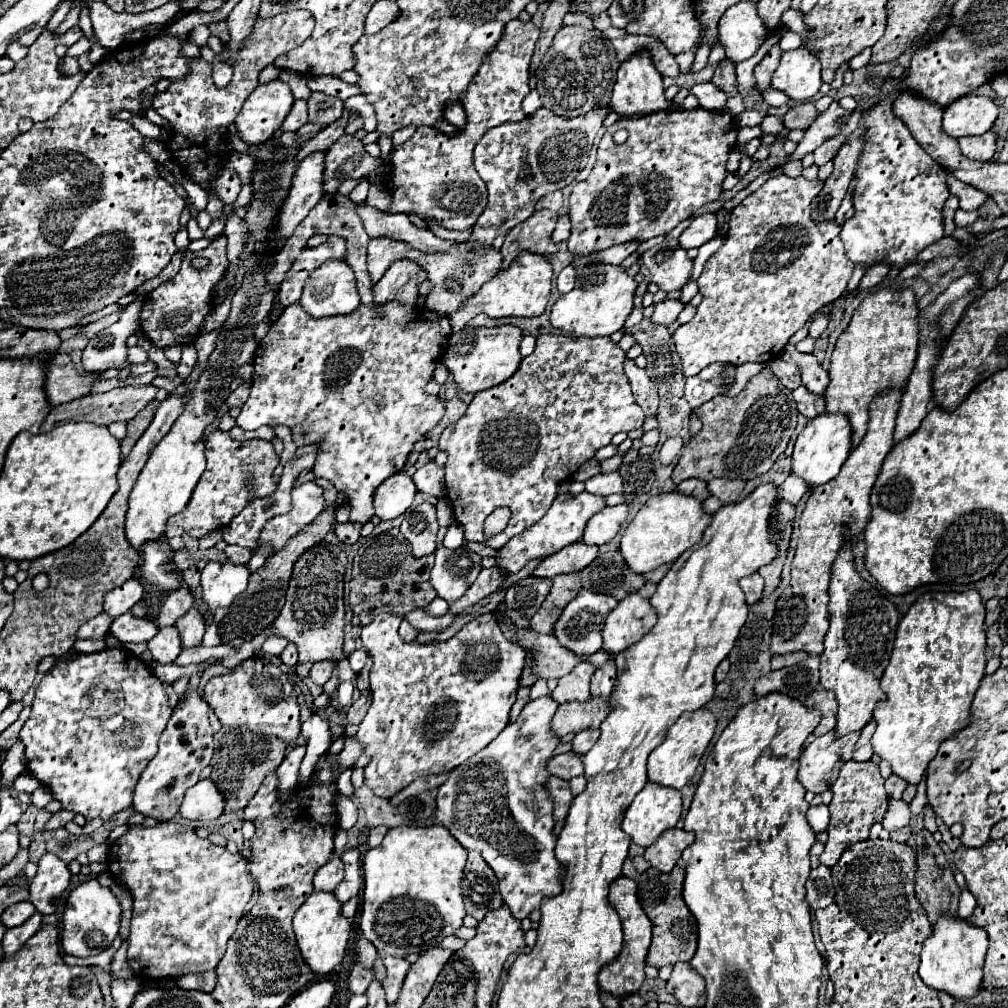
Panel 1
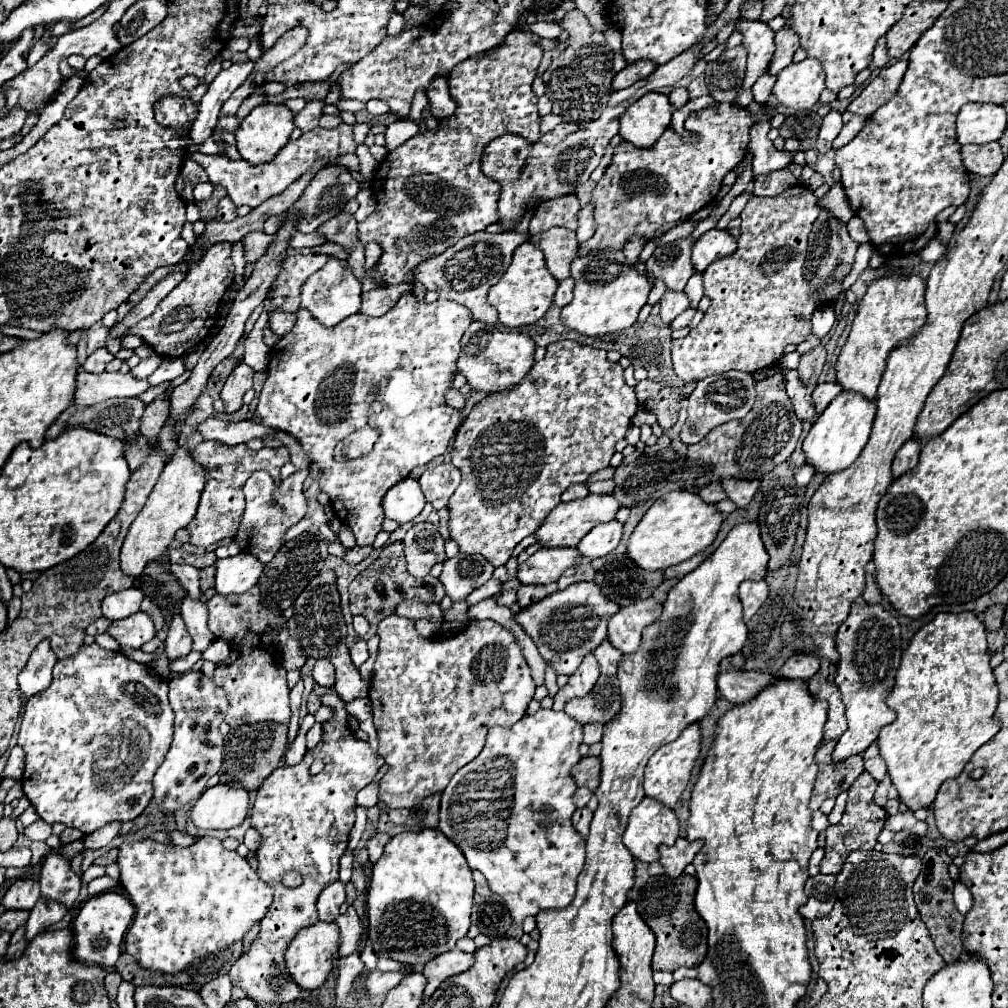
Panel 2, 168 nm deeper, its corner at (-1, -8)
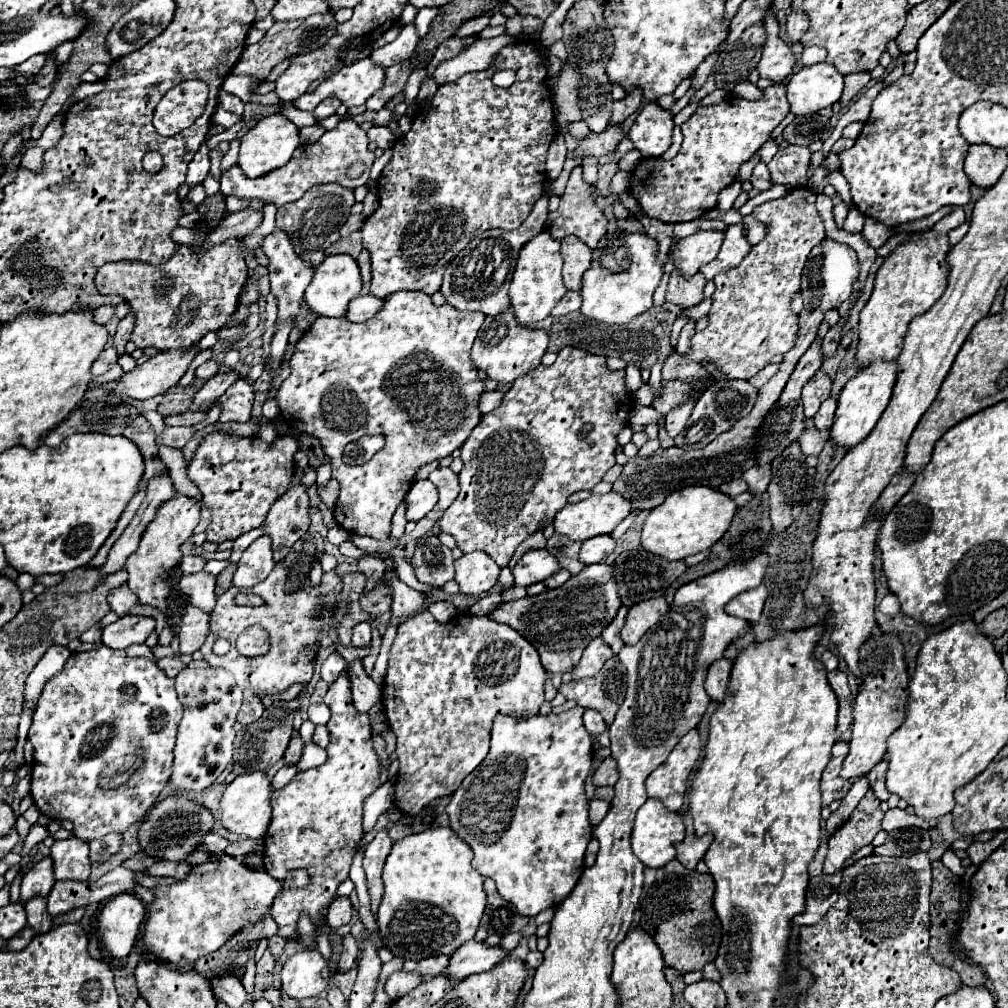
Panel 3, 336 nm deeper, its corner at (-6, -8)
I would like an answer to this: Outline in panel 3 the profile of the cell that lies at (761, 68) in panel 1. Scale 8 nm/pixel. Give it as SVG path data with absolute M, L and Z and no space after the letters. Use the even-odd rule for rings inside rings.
M792 10L790 16L788 16L788 20L786 20L786 34L788 34L788 40L790 40L792 44L798 44L806 30L808 30L808 18L806 18L806 14Z

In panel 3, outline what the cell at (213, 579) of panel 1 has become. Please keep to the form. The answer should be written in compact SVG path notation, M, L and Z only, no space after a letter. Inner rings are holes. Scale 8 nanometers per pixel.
M260 536L256 542L252 542L244 552L238 562L238 568L234 572L232 584L238 588L250 588L258 582L262 582L276 562L272 560L272 550L270 550L270 540L266 536Z

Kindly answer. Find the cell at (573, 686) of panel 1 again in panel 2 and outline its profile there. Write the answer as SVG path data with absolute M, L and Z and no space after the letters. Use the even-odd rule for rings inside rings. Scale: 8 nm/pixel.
M587 654L575 674L569 676L569 682L557 692L554 698L553 709L555 711L563 710L565 702L571 698L579 698L581 694L589 694L589 690L595 686L599 678L599 664L593 654Z

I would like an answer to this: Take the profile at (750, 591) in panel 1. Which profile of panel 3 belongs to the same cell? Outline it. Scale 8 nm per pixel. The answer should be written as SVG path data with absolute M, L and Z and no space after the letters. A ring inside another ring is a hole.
M760 584L752 590L748 590L748 592L742 592L738 598L730 600L728 606L726 606L726 612L732 614L732 616L738 616L738 618L756 622L762 614L766 596L768 596L768 590L766 590L764 584Z

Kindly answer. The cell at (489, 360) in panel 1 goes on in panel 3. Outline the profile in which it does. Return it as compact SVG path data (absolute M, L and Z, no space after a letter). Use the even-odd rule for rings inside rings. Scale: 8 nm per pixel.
M506 310L498 316L486 316L480 334L472 346L472 362L478 370L484 370L490 380L498 384L510 384L516 378L532 372L540 366L540 360L548 348L548 334L544 330L524 328L514 320L512 310Z

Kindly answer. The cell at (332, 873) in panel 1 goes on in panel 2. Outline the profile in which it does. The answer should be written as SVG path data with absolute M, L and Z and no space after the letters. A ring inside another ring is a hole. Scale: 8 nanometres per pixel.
M337 880L331 886L327 886L323 890L323 894L319 896L319 902L317 902L319 920L321 922L335 922L343 902L345 902L345 886Z

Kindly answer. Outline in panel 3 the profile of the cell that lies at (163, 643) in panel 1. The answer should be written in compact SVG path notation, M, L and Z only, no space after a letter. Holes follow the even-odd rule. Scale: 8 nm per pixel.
M188 606L186 614L182 616L180 628L178 628L178 640L180 640L180 654L194 654L206 640L210 616L202 610Z

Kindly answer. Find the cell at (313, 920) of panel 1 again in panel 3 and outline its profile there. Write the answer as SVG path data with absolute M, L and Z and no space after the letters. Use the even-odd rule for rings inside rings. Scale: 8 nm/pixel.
M316 948L296 952L282 966L282 988L292 998L320 996L328 982L328 962Z

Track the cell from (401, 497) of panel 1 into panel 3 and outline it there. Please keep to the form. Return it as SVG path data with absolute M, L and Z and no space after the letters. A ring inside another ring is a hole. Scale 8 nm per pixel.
M416 480L408 490L404 502L406 502L406 520L418 522L436 506L438 490L430 480Z

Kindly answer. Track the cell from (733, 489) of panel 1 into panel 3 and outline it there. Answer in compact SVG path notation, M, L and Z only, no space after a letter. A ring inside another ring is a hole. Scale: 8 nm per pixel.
M770 464L766 466L754 466L742 474L742 478L748 484L748 492L762 494L766 492L766 486L770 484Z

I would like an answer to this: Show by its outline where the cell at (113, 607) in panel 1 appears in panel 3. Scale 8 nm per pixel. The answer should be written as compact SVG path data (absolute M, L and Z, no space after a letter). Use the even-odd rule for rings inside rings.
M124 584L124 586L120 586L120 588L116 588L116 590L112 590L112 592L108 594L108 604L110 604L110 608L112 608L118 616L128 616L128 614L130 614L130 608L138 604L138 598L136 598L136 594Z

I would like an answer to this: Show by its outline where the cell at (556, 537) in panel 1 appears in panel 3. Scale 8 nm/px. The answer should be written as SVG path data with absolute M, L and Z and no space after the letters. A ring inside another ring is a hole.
M616 492L604 496L592 494L590 498L560 510L554 518L554 532L582 542L596 534L610 534L630 512L630 502Z

